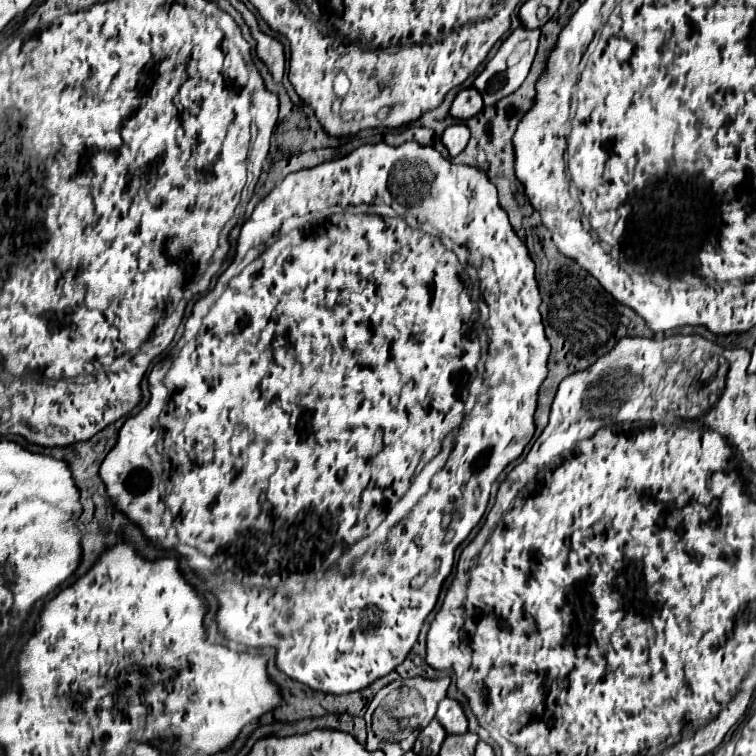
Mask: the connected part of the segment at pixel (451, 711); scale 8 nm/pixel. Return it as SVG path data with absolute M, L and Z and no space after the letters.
M446 698L440 702L438 712L436 712L438 722L444 726L448 734L464 734L468 732L468 718L460 706L460 702Z

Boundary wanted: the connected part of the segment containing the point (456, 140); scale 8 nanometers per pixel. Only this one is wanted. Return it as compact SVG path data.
M458 122L458 124L448 126L444 130L444 134L442 134L442 142L448 148L448 152L450 152L452 158L458 156L466 148L468 138L470 138L470 132L468 132L468 128L466 128L464 122Z

